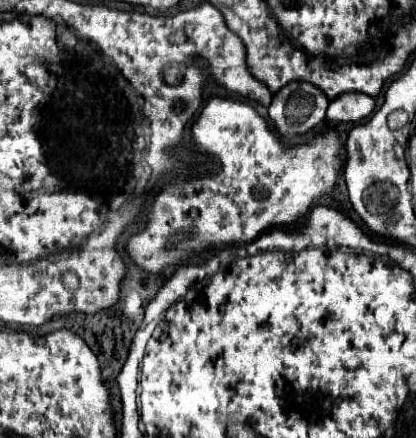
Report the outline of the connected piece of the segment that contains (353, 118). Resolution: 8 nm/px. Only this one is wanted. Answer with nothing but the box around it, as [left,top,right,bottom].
[327,92,375,124]

